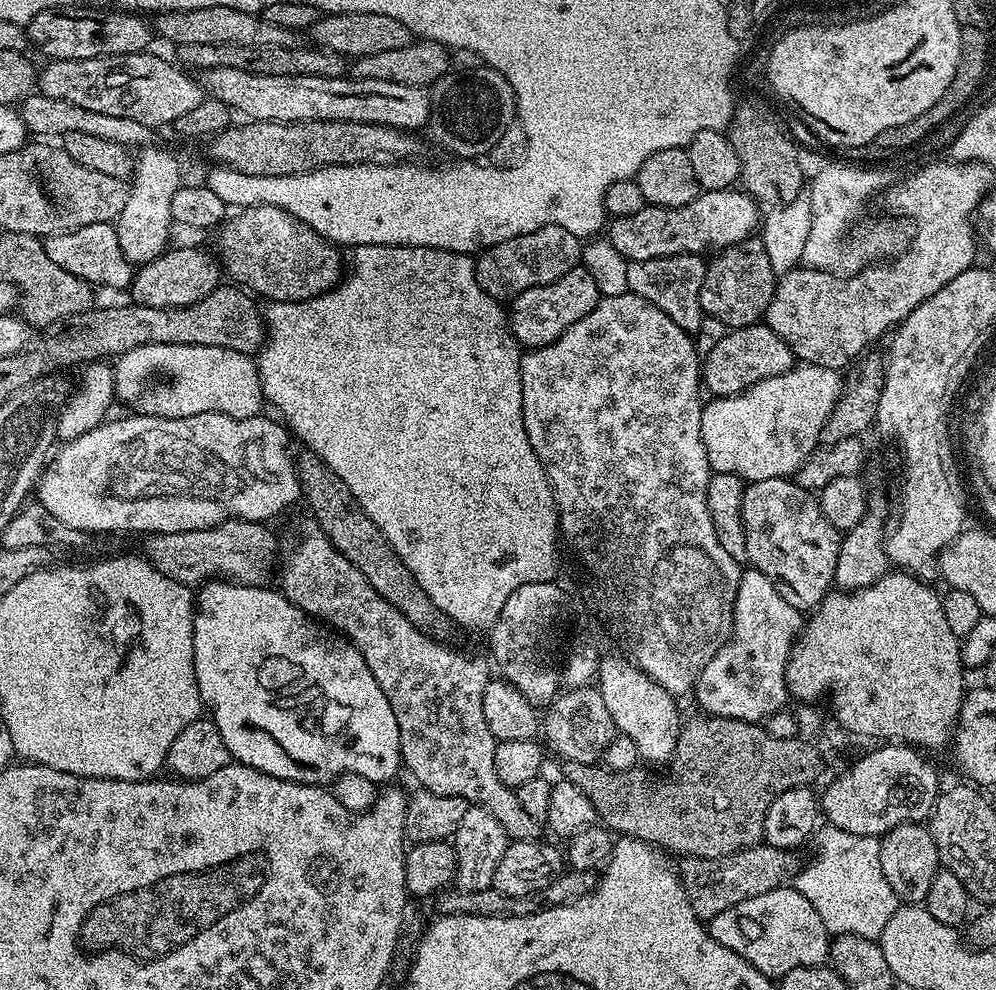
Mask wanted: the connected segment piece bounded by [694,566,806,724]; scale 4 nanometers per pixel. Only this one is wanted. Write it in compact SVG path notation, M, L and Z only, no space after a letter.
M745 567L740 574L738 594L732 611L732 635L710 658L694 685L699 711L709 716L745 720L751 724L767 721L789 703L784 675L792 645L806 623L801 609L790 606L758 569Z

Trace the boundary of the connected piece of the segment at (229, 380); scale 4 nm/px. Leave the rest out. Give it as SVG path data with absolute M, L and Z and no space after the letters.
M147 344L140 346L129 352L125 352L123 356L115 361L114 371L116 373L116 400L119 403L133 404L137 413L145 416L193 416L194 414L206 414L207 412L217 412L223 416L230 418L250 418L257 415L259 404L262 404L262 393L260 390L260 375L256 372L256 361L249 353L239 352L238 350L226 350L222 346L194 346L186 344L174 346L173 344Z

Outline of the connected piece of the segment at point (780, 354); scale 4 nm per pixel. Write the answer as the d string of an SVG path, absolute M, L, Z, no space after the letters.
M757 322L745 328L733 328L713 346L702 360L702 384L712 391L713 397L733 396L759 380L789 372L794 366L790 346L770 330L767 323Z

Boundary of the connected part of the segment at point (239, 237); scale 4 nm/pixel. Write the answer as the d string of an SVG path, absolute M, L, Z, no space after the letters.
M255 204L253 208L237 211L219 229L219 232L220 237L217 238L216 244L220 247L218 260L222 265L223 271L227 275L229 272L236 279L233 281L237 285L251 290L257 297L265 296L265 301L313 299L335 288L342 279L342 270L340 272L341 249L333 244L331 239L320 236L313 228L306 226L301 220L294 218L286 210L282 210L278 206Z

